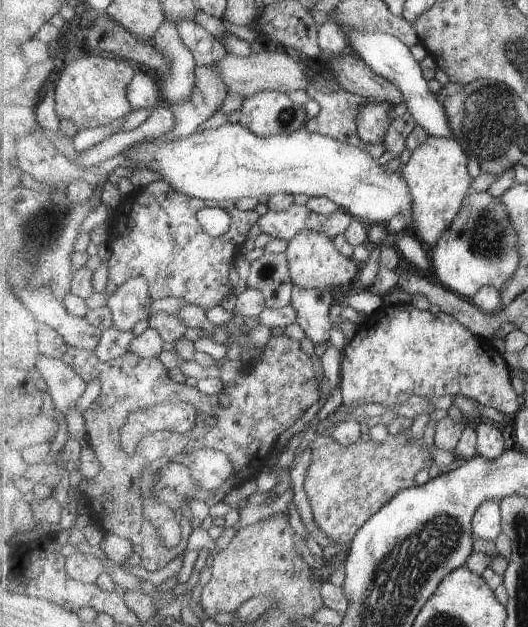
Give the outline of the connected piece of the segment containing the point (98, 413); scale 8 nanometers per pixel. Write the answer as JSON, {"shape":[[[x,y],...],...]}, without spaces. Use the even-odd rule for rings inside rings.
{"shape":[[[288,334],[282,336],[273,336],[268,342],[268,347],[262,352],[262,362],[251,364],[249,368],[244,369],[240,374],[239,381],[234,386],[228,386],[220,395],[202,394],[198,388],[190,387],[188,384],[178,384],[170,380],[170,374],[166,366],[155,357],[154,359],[140,358],[132,352],[126,352],[124,356],[111,362],[103,362],[99,355],[92,350],[80,350],[79,348],[70,347],[62,358],[66,364],[72,367],[85,383],[98,379],[101,391],[97,399],[83,412],[86,421],[86,433],[89,442],[96,452],[96,457],[101,463],[101,472],[94,479],[83,479],[78,486],[79,499],[78,504],[83,508],[82,513],[90,516],[92,525],[99,531],[104,533],[113,533],[117,536],[129,539],[134,545],[134,551],[138,553],[142,562],[142,571],[158,570],[173,560],[172,550],[168,546],[164,546],[164,542],[160,540],[160,532],[156,524],[152,524],[149,520],[145,520],[142,516],[142,472],[153,470],[157,479],[152,487],[153,496],[160,502],[166,502],[174,512],[176,512],[179,520],[182,518],[182,508],[188,506],[188,502],[198,499],[199,490],[196,487],[196,481],[192,478],[191,471],[181,463],[172,461],[167,465],[159,465],[159,460],[164,457],[176,458],[180,454],[191,453],[200,449],[213,449],[224,452],[230,456],[232,464],[234,464],[234,474],[222,484],[222,488],[218,490],[210,490],[208,492],[208,506],[214,506],[223,502],[224,496],[230,490],[240,486],[240,482],[246,483],[246,480],[254,480],[269,466],[270,458],[275,452],[278,436],[286,430],[290,430],[312,404],[320,400],[320,384],[314,372],[314,362],[312,358],[304,352],[304,348],[300,346],[300,341],[292,339]],[[167,401],[185,401],[192,404],[200,414],[200,420],[204,420],[203,424],[196,424],[195,428],[188,433],[176,433],[169,431],[160,431],[155,437],[146,438],[140,442],[136,454],[130,456],[126,454],[122,446],[122,428],[128,422],[128,416],[140,408],[149,408],[154,404],[164,403]],[[214,417],[218,423],[212,427],[206,425],[208,418]]]}

